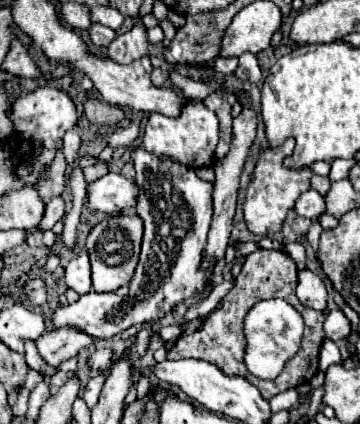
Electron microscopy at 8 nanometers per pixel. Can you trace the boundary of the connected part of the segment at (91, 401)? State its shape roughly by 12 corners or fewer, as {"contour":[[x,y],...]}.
{"contour":[[95,376],[83,390],[87,408],[99,400],[105,376]]}

